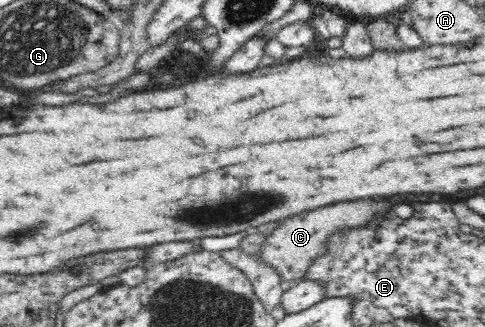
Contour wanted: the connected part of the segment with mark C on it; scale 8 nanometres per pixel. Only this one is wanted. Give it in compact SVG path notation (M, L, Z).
M354 200L354 202L340 202L340 204L332 204L332 206L324 206L312 212L304 212L304 214L292 215L279 222L279 225L266 237L258 259L268 265L280 275L280 279L294 283L301 280L306 274L310 262L326 252L326 238L336 232L342 230L343 227L362 226L370 220L374 220L380 214L390 212L392 204L388 200Z

